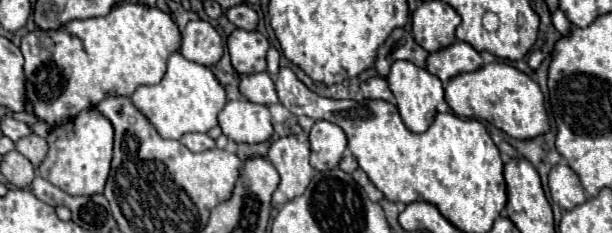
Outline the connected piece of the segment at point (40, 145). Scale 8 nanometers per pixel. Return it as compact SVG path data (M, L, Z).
M30 133L30 135L26 135L26 137L22 137L22 139L16 141L16 149L18 149L34 167L38 167L38 165L42 163L44 155L48 153L48 143L46 143L42 137Z

